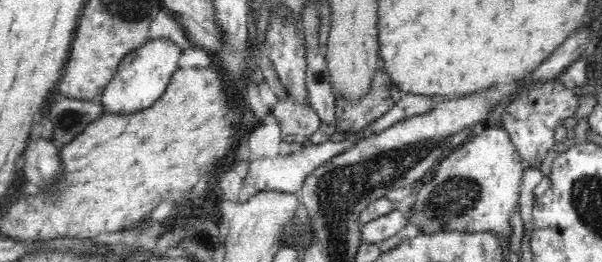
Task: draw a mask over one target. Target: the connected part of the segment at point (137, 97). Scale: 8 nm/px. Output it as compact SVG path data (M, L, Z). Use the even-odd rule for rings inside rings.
M170 38L148 39L146 44L137 48L120 62L116 76L112 78L98 98L105 113L113 115L132 115L150 108L164 94L169 81L178 68L180 47Z

